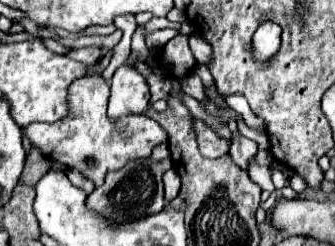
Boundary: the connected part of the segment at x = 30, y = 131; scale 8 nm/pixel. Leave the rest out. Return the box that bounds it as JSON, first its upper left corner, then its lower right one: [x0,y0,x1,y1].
[25,74,167,186]

